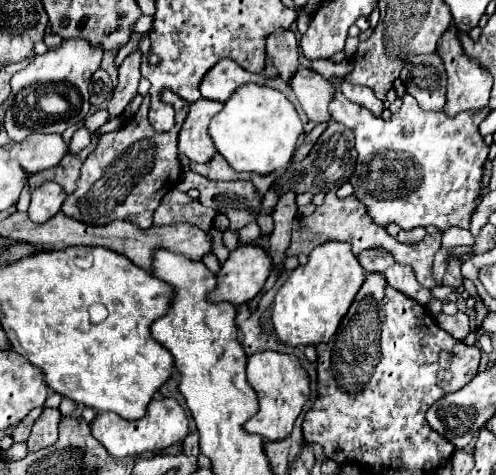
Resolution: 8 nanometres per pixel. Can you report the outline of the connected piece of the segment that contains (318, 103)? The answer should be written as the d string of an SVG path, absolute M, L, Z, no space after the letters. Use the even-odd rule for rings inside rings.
M299 66L297 72L291 76L289 84L291 84L301 108L309 116L309 120L313 120L313 122L331 120L327 104L331 102L335 88L323 76L319 76L315 70L311 70L307 66Z

